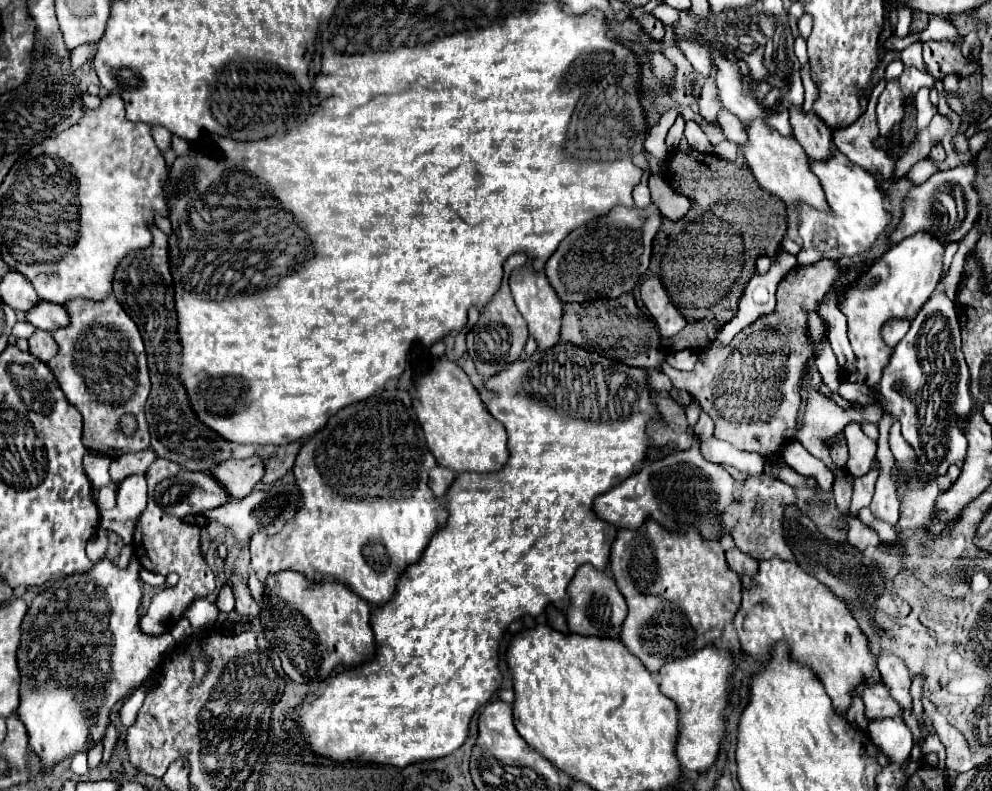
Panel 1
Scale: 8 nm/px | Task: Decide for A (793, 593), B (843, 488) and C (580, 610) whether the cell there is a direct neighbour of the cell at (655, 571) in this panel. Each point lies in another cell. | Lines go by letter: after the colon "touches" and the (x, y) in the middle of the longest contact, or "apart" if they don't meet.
A: touches (741, 599)
B: apart
C: touches (625, 601)

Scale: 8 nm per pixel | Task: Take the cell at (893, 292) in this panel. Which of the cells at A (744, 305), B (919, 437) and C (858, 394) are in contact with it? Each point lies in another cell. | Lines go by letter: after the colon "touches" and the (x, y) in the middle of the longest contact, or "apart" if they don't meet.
A: apart
B: touches (892, 347)
C: touches (864, 383)

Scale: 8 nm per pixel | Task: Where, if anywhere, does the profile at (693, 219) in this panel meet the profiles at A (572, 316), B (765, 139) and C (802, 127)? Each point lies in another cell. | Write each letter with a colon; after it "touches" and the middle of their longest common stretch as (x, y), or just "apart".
A: touches (662, 346)
B: touches (762, 187)
C: apart

